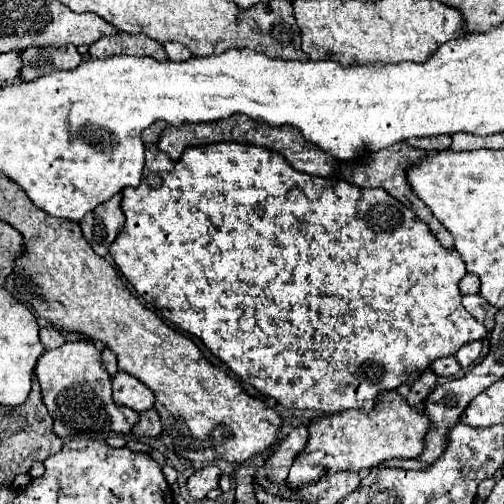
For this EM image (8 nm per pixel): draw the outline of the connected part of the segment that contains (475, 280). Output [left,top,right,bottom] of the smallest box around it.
[459,273,479,295]

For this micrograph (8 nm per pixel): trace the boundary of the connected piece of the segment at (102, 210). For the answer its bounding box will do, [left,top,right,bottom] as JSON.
[79,195,125,257]

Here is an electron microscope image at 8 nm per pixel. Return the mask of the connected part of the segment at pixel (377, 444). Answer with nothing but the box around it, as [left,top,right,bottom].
[287,391,429,491]

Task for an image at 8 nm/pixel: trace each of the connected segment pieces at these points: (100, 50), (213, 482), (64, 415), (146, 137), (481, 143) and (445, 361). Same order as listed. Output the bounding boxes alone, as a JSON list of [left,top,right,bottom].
[[89,33,167,61],[187,467,219,499],[35,339,137,439],[143,121,167,149],[449,133,491,151],[431,357,461,377]]

